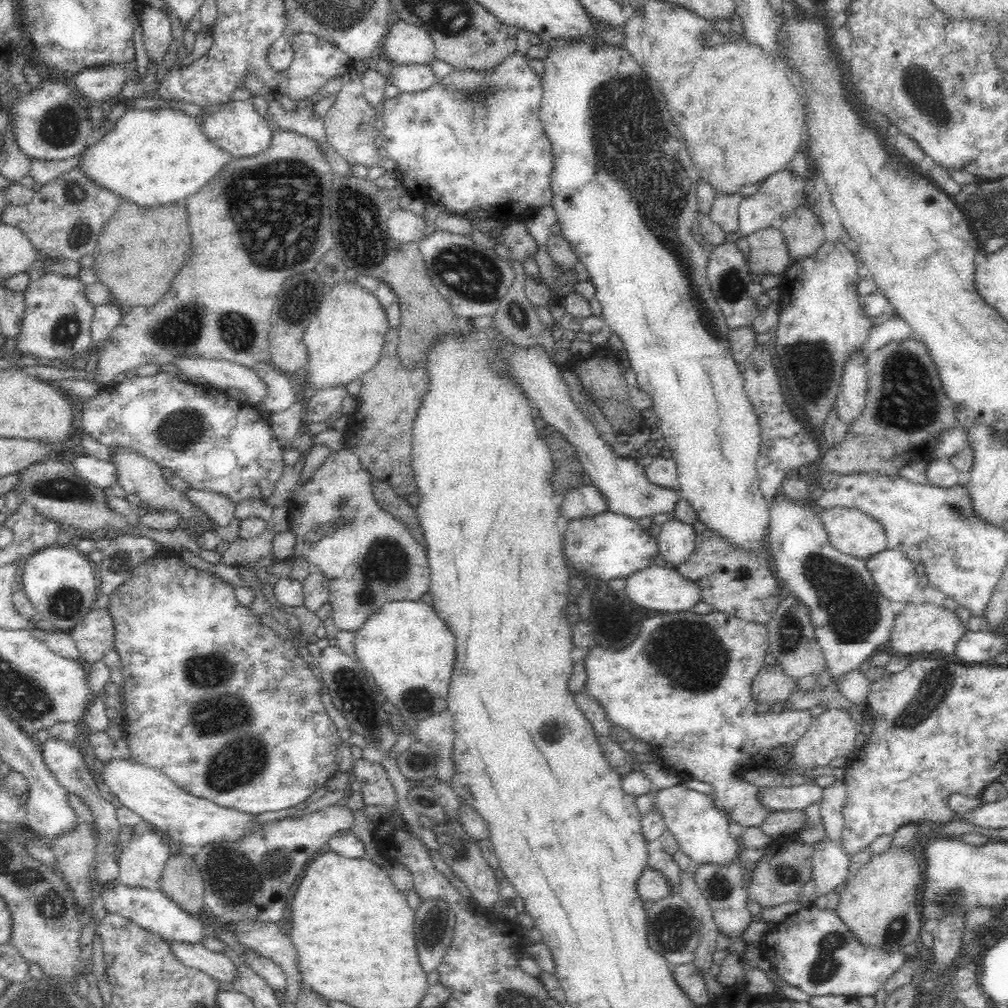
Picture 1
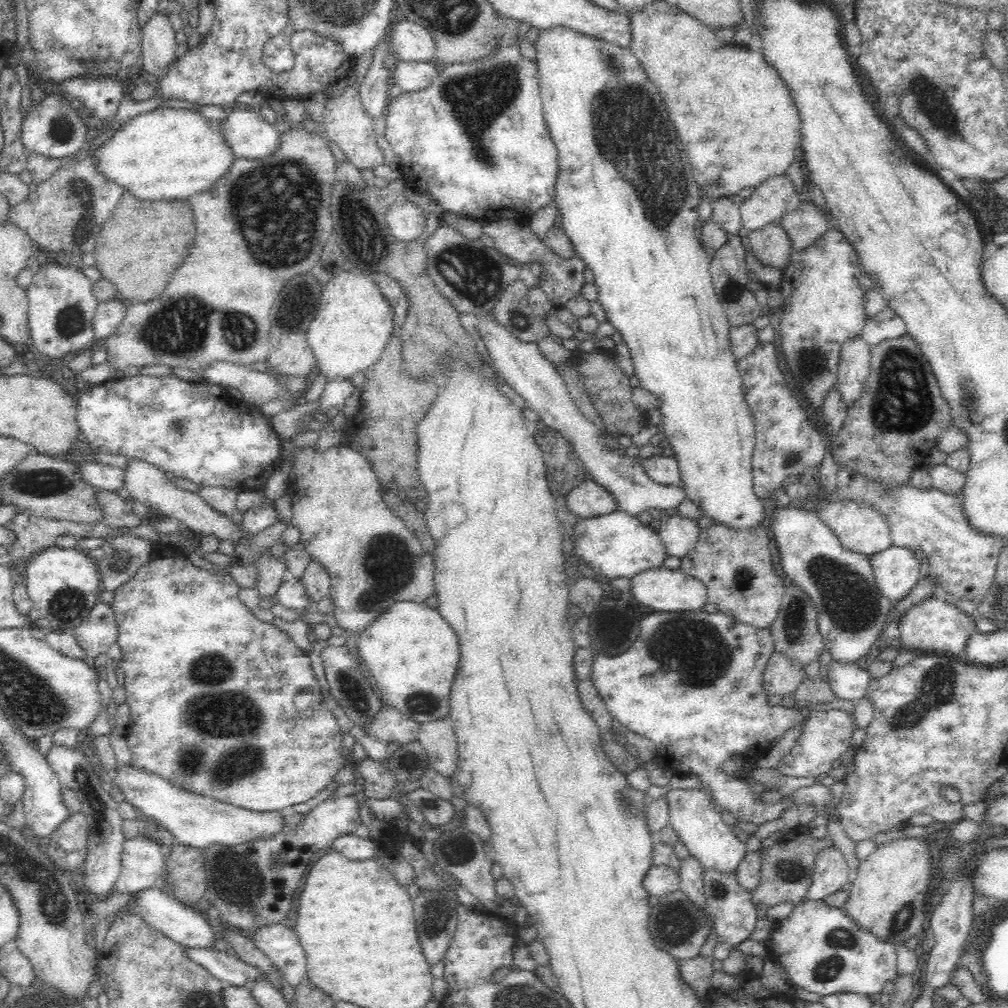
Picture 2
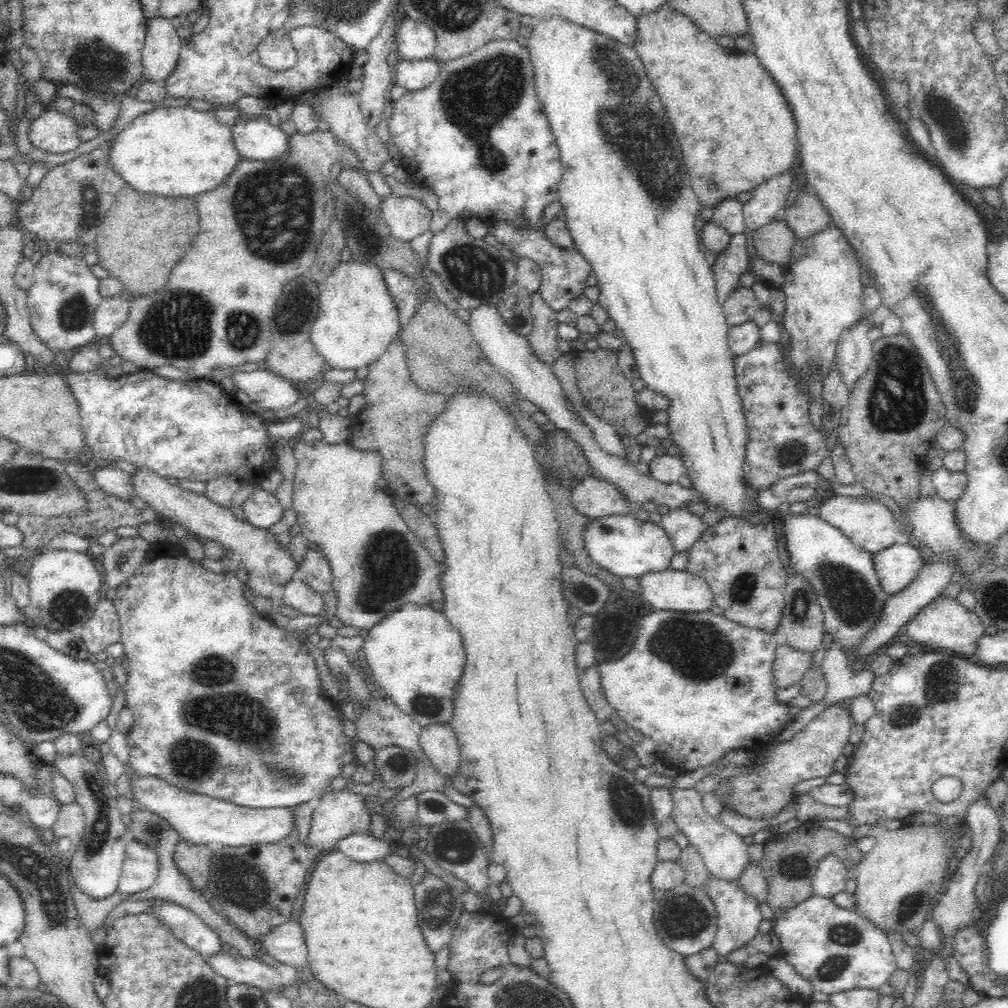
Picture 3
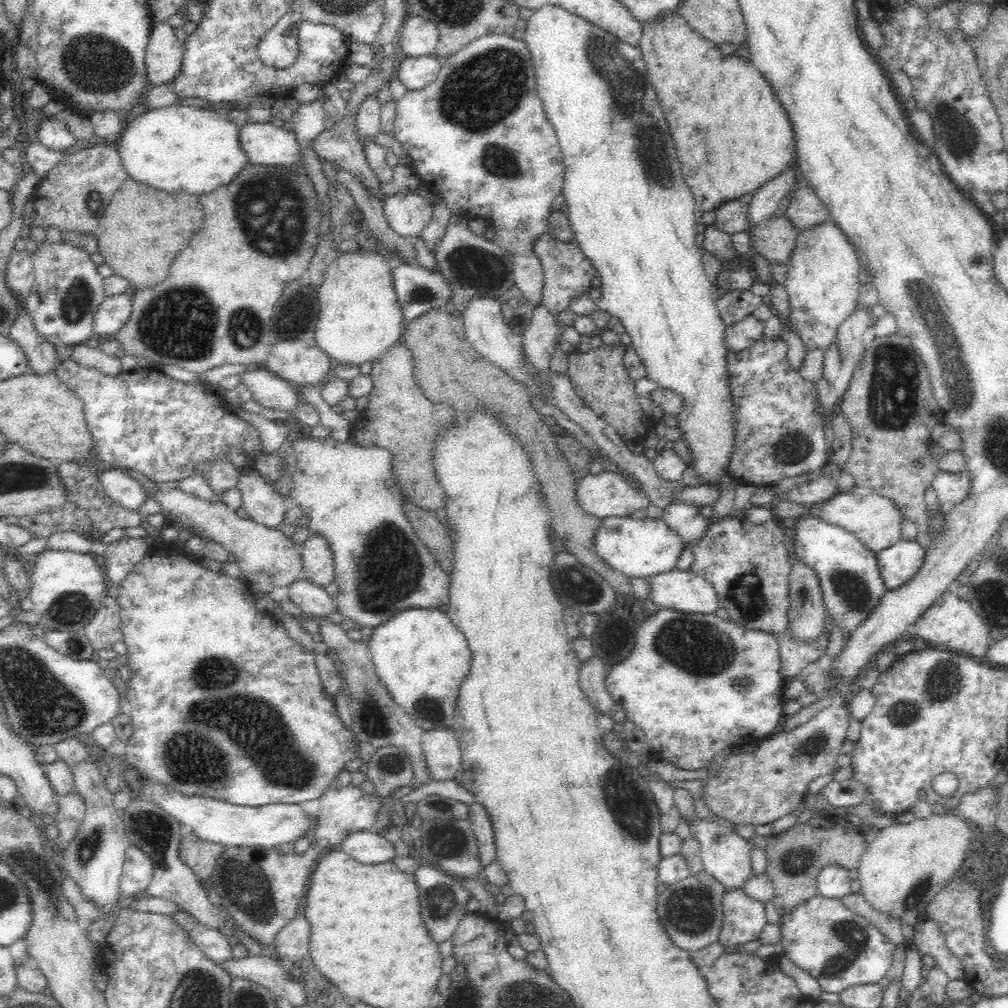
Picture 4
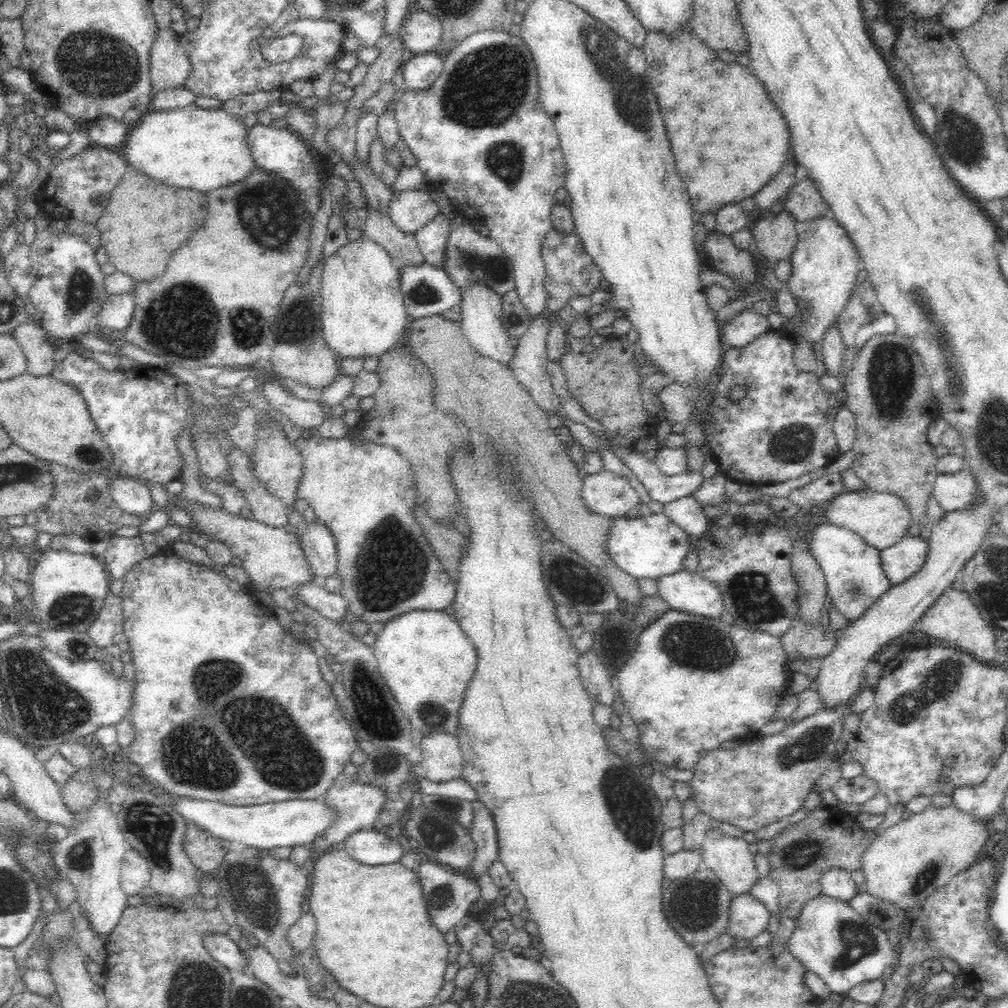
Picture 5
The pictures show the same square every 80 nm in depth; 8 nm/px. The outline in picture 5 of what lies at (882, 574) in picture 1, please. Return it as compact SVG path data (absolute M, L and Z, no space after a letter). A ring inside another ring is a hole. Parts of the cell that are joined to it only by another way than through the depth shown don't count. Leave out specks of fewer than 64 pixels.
M920 535L905 536L881 551L882 568L892 585L904 582L923 567L929 552L928 542Z

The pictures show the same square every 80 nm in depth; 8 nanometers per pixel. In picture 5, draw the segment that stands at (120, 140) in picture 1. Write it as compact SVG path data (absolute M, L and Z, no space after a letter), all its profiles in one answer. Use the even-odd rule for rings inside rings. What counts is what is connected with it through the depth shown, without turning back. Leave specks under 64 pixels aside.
M190 105L186 108L172 110L151 110L142 116L141 122L136 122L129 132L126 144L119 151L126 160L140 167L144 173L166 184L194 188L200 192L216 190L216 188L230 186L236 182L246 180L256 168L254 157L248 146L248 130L243 118L219 108L216 110Z

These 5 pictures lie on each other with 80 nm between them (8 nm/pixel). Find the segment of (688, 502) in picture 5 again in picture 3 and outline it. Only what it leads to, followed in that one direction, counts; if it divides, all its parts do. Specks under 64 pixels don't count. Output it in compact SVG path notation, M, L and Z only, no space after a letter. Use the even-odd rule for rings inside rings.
M686 507L666 508L660 524L674 539L678 552L687 551L709 527L698 514L692 514Z

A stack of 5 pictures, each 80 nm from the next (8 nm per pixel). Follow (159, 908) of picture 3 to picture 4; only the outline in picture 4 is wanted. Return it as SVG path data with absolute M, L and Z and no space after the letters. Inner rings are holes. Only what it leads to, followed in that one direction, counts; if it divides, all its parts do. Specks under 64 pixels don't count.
M180 909L172 916L176 917L188 929L188 933L194 937L196 945L200 947L200 950L204 951L208 958L216 961L219 965L234 958L232 946L228 942L229 938L224 933L218 931L218 929L206 927L204 924L198 923L184 909Z

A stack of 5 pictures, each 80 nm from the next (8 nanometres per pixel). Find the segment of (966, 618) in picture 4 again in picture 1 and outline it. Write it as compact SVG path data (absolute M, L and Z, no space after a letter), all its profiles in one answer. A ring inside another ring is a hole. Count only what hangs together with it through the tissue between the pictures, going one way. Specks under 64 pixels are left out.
M924 600L922 603L907 603L904 609L895 617L893 623L894 632L891 634L890 649L896 654L905 655L919 652L936 652L940 654L952 654L956 650L968 628L966 624L956 616L956 612L937 606L930 601Z

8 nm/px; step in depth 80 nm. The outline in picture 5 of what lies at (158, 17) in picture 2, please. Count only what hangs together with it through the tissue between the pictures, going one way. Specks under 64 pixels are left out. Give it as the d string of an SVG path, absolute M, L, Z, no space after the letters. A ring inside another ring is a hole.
M162 28L150 52L150 78L154 92L182 87L192 72L190 60L174 31Z

